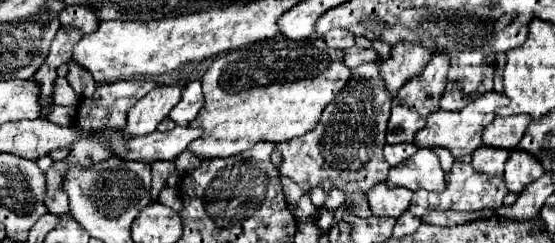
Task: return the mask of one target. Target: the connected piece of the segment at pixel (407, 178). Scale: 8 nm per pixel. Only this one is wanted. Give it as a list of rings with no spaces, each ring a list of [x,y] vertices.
[[[420,148],[414,156],[390,168],[388,186],[404,186],[408,190],[430,190],[444,192],[446,190],[446,174],[440,166],[440,158],[430,148]]]

